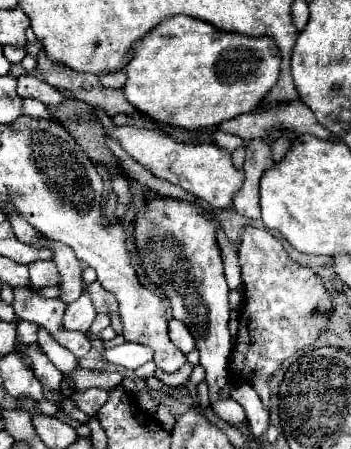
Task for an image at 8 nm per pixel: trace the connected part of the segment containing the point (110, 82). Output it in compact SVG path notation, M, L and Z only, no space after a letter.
M116 72L116 74L108 74L108 76L100 76L98 78L102 86L106 88L122 88L126 84L126 76L124 72Z

